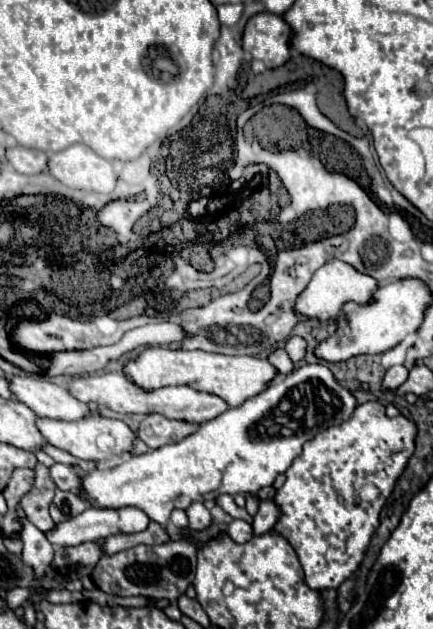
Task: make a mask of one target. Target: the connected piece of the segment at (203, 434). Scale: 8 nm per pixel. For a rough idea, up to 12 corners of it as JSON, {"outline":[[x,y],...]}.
{"outline":[[325,364],[181,442],[81,474],[97,508],[167,528],[201,494],[257,494],[353,414]]}

